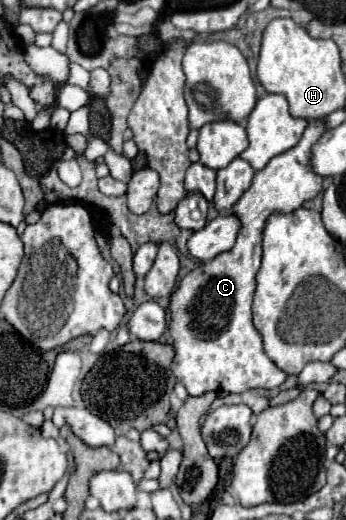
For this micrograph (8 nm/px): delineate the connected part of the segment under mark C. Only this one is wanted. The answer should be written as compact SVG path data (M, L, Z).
M310 122L300 142L274 156L256 172L252 186L232 206L232 214L240 220L236 244L228 250L196 266L184 276L170 296L170 338L174 346L172 372L190 396L204 392L246 392L252 388L276 388L286 374L264 354L262 336L252 324L252 298L256 290L256 272L262 256L262 230L266 218L274 212L294 212L306 200L322 190L322 178L310 170L310 148L324 132L324 122Z

